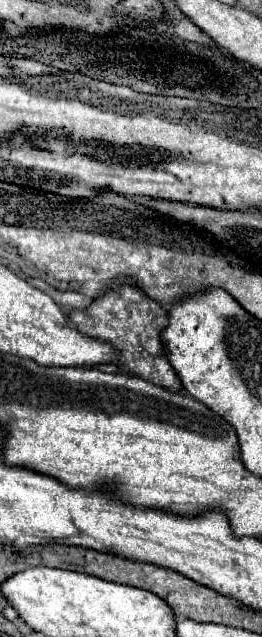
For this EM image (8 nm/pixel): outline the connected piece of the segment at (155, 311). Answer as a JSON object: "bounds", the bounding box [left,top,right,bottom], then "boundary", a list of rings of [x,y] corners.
{"bounds":[70,284,182,392],"boundary":[[[128,284],[114,286],[106,290],[102,296],[94,298],[88,308],[72,310],[70,320],[82,334],[112,342],[120,350],[122,372],[150,380],[156,386],[164,386],[166,390],[172,390],[172,392],[180,390],[182,386],[180,378],[170,366],[164,346],[160,342],[160,330],[166,328],[164,324],[168,324],[168,314],[164,308],[160,308],[156,300],[148,298],[142,290],[128,286]]]}

